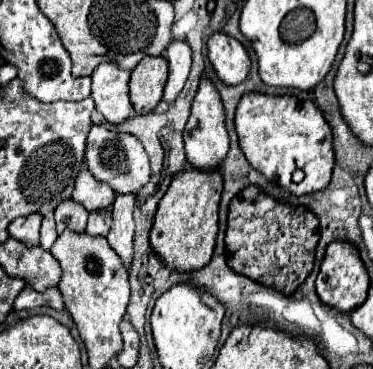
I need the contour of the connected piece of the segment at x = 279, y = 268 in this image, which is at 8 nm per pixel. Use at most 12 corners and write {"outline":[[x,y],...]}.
{"outline":[[259,187],[229,205],[229,267],[291,295],[319,221]]}

